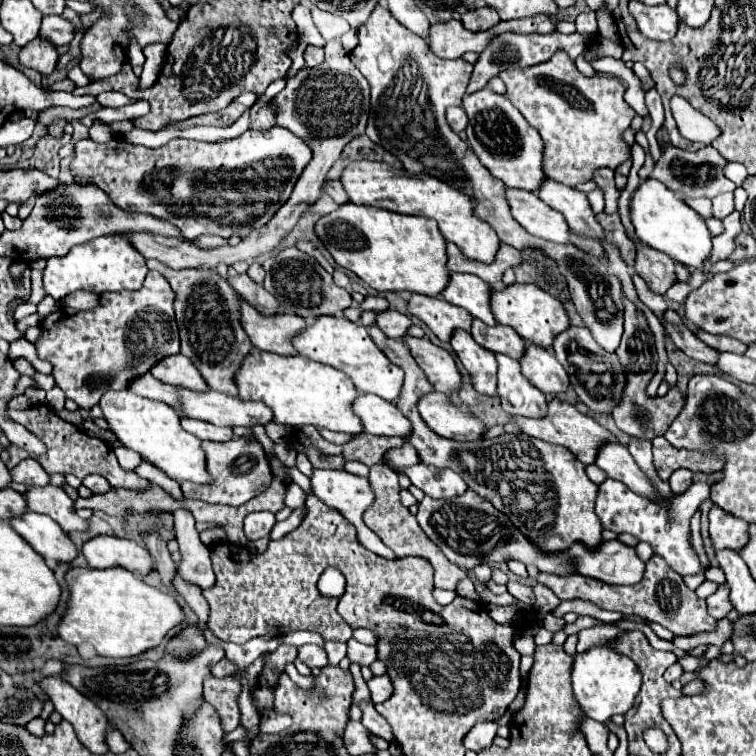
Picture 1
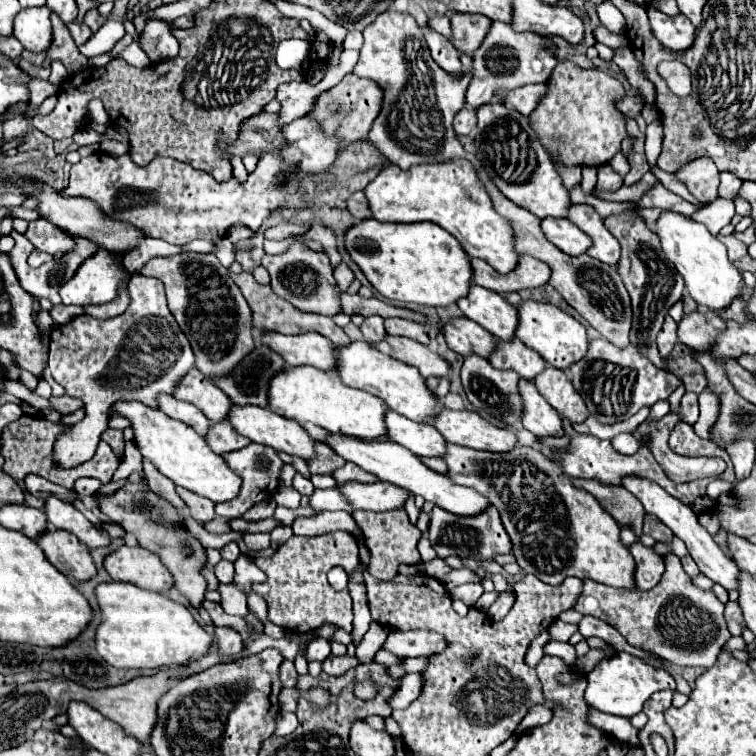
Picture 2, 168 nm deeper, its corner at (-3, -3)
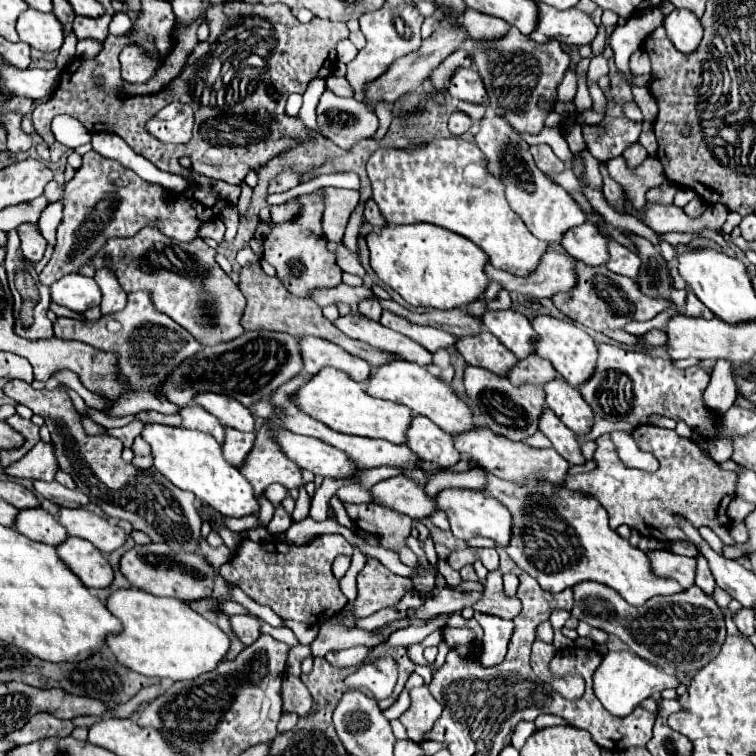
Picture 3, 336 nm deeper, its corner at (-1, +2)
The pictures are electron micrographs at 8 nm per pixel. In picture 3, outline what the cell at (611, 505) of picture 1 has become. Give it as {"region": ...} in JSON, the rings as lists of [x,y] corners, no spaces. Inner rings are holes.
{"region":[[[615,431],[611,433],[611,439],[613,443],[617,445],[617,451],[619,451],[619,458],[625,465],[631,468],[641,469],[647,472],[655,472],[659,468],[659,462],[651,453],[645,453],[641,451],[631,433],[623,433],[623,431]]]}

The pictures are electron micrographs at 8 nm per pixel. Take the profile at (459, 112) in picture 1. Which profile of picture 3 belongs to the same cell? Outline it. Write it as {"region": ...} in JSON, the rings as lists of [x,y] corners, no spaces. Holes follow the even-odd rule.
{"region":[[[455,111],[455,113],[449,117],[449,131],[451,131],[453,135],[463,135],[463,133],[469,131],[471,123],[473,123],[473,121],[471,121],[465,113]]]}

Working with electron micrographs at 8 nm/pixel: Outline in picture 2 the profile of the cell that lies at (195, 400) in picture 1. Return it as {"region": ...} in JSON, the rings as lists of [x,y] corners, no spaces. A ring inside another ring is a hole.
{"region":[[[233,404],[225,422],[229,422],[239,434],[247,436],[249,440],[257,442],[257,444],[265,444],[271,446],[275,450],[281,450],[285,454],[295,454],[303,460],[313,458],[313,438],[309,438],[307,430],[303,426],[299,426],[297,422],[287,420],[285,416],[279,416],[277,412],[273,412],[271,408],[261,408],[261,406],[239,406]]]}

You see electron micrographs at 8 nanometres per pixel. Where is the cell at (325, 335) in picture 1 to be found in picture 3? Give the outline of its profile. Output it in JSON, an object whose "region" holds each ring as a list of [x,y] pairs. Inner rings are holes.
{"region":[[[393,361],[387,367],[385,365],[375,367],[369,381],[365,381],[365,389],[373,397],[407,405],[411,411],[431,419],[435,425],[439,425],[443,431],[447,431],[451,435],[465,433],[465,431],[471,431],[471,429],[477,427],[475,421],[473,421],[471,407],[463,399],[457,397],[457,393],[451,389],[451,385],[447,385],[441,379],[433,377],[425,367],[421,367],[417,363]]]}

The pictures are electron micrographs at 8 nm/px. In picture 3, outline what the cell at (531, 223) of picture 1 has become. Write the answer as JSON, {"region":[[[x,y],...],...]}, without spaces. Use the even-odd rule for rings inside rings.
{"region":[[[579,225],[577,229],[571,229],[565,237],[563,237],[563,249],[579,259],[585,265],[597,267],[597,265],[605,265],[609,261],[609,249],[607,249],[607,239],[599,233],[599,229],[595,225]]]}

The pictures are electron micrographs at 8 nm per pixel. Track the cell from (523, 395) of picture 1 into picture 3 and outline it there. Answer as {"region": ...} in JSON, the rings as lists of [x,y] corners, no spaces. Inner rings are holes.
{"region":[[[545,409],[539,421],[539,431],[551,441],[553,449],[569,461],[569,465],[583,465],[585,457],[581,455],[581,447],[571,429],[567,429],[551,409]]]}

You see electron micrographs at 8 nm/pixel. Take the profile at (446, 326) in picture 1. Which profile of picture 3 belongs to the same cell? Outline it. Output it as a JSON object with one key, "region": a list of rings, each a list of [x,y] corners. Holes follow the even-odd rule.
{"region":[[[483,331],[477,337],[461,337],[455,349],[463,355],[463,359],[473,367],[483,367],[499,377],[507,377],[509,371],[517,365],[517,357],[497,341],[489,331]]]}

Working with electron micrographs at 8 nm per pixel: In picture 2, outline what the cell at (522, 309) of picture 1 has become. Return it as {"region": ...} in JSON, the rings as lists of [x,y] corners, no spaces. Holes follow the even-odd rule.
{"region":[[[523,300],[519,304],[517,312],[519,312],[519,324],[517,324],[515,336],[525,346],[539,352],[547,364],[565,370],[567,366],[571,366],[571,362],[577,362],[587,352],[589,340],[587,340],[587,334],[585,334],[585,326],[577,318],[573,318],[571,314],[561,310],[559,306],[555,306],[551,302]]]}

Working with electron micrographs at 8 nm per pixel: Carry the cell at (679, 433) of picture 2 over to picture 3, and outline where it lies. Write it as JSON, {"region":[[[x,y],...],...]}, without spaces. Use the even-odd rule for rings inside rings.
{"region":[[[641,425],[633,433],[633,439],[639,449],[653,453],[659,459],[659,471],[645,473],[639,469],[627,467],[615,449],[615,443],[609,435],[597,439],[595,461],[597,469],[585,475],[569,475],[565,479],[565,487],[569,491],[581,491],[585,495],[595,497],[605,511],[609,513],[611,529],[619,525],[629,525],[639,531],[643,537],[659,537],[659,541],[689,541],[683,529],[677,525],[677,515],[685,517],[695,529],[711,527],[723,545],[735,545],[729,535],[729,515],[725,513],[725,523],[719,519],[721,501],[729,501],[737,491],[737,475],[731,471],[723,471],[717,467],[713,459],[709,459],[693,441],[679,437],[671,429],[661,429],[653,425]]]}

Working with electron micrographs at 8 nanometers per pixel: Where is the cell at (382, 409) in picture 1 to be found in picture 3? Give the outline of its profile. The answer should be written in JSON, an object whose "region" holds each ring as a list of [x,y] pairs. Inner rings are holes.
{"region":[[[421,415],[413,417],[413,425],[407,433],[407,445],[417,457],[441,467],[451,467],[459,461],[459,451],[453,445],[453,437]]]}

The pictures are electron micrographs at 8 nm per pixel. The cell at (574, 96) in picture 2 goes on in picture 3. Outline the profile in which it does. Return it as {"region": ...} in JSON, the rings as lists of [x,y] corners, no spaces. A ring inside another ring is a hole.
{"region":[[[593,57],[591,59],[589,68],[588,68],[588,81],[593,83],[597,82],[599,77],[607,75],[609,73],[609,63],[605,57]]]}

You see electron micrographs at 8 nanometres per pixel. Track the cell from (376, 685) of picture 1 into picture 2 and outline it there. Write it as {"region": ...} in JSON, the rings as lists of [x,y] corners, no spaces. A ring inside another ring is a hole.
{"region":[[[405,674],[401,680],[399,680],[399,688],[395,688],[395,696],[391,696],[391,708],[393,710],[401,710],[401,708],[407,708],[417,696],[419,696],[419,688],[423,686],[423,680],[419,678],[419,674]]]}

